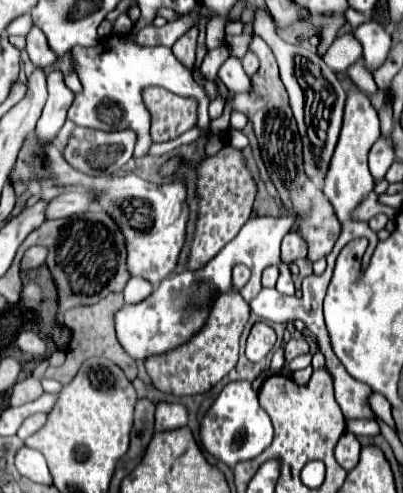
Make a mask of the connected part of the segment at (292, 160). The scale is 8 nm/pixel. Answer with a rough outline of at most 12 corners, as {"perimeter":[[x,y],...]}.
{"perimeter":[[274,53],[232,109],[254,125],[280,201],[300,217],[308,259],[328,255],[340,221],[304,175],[302,141]]}

